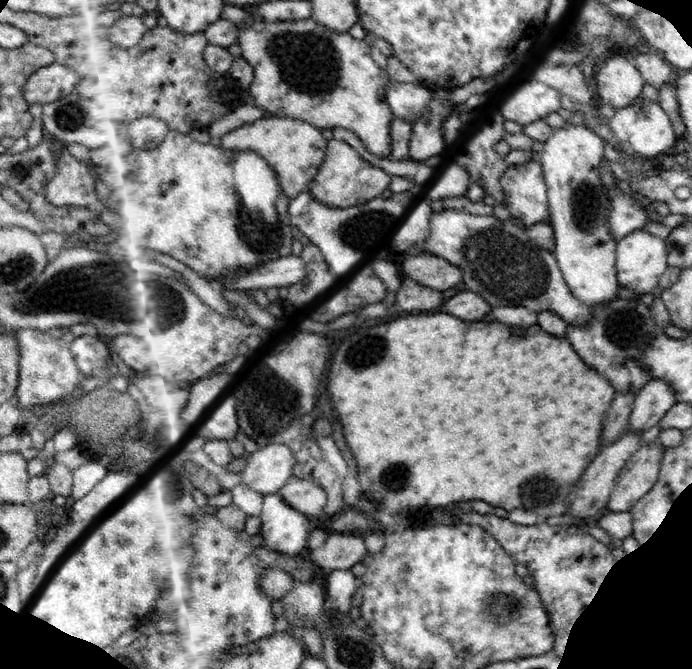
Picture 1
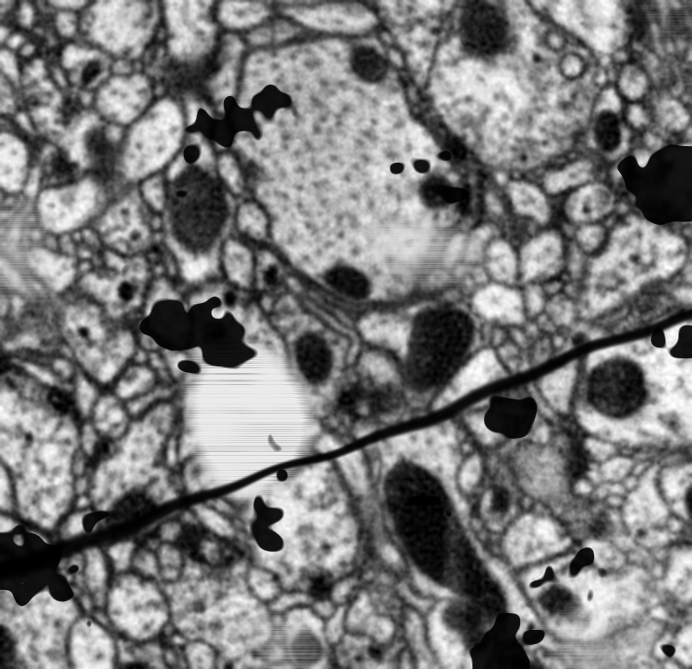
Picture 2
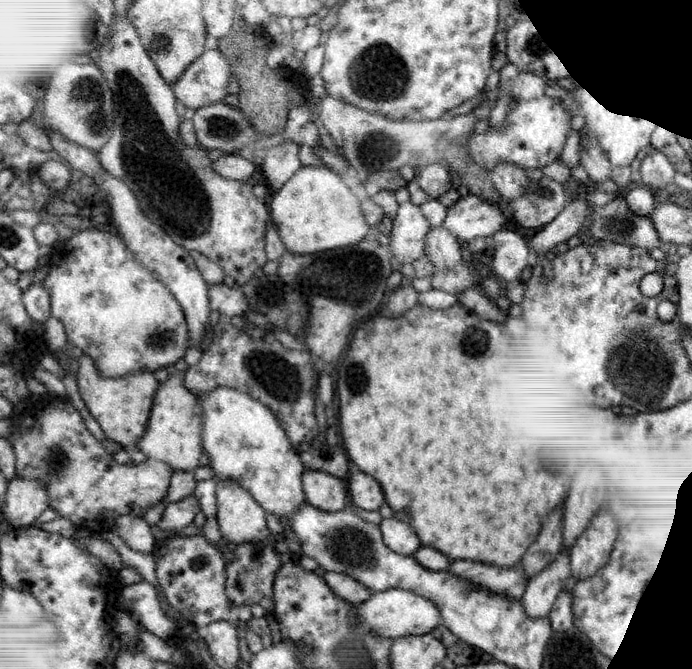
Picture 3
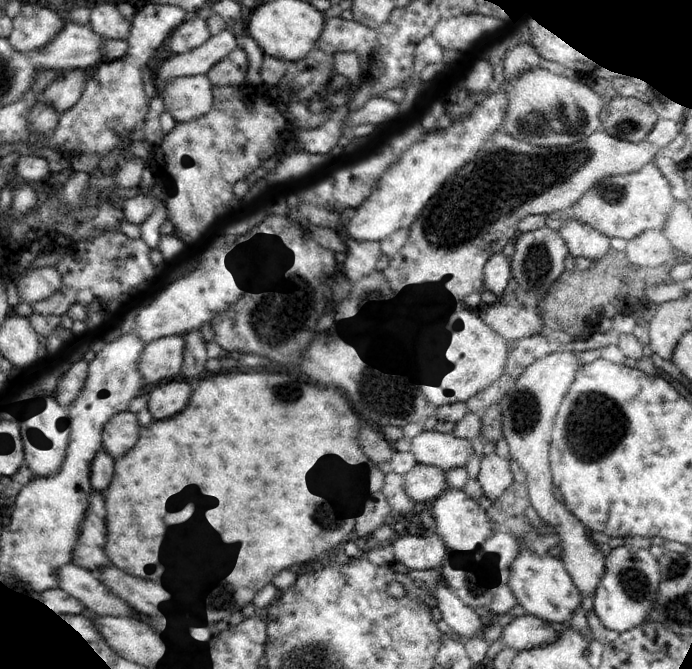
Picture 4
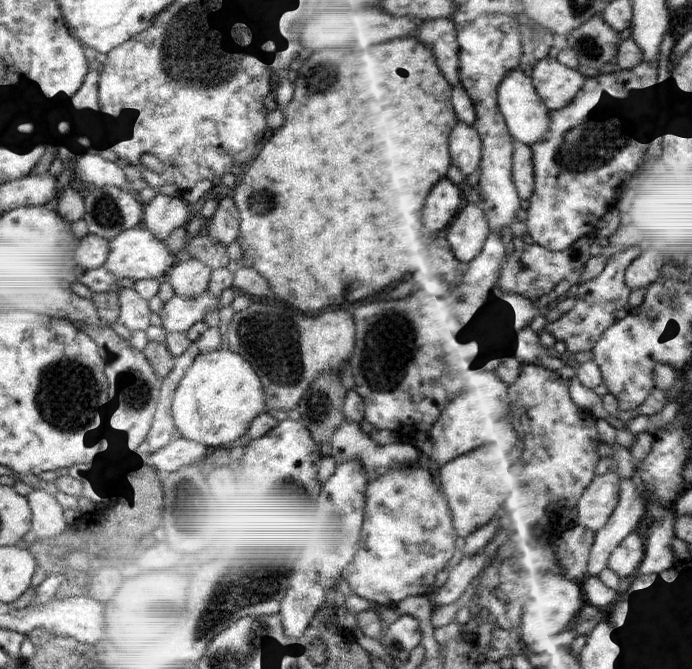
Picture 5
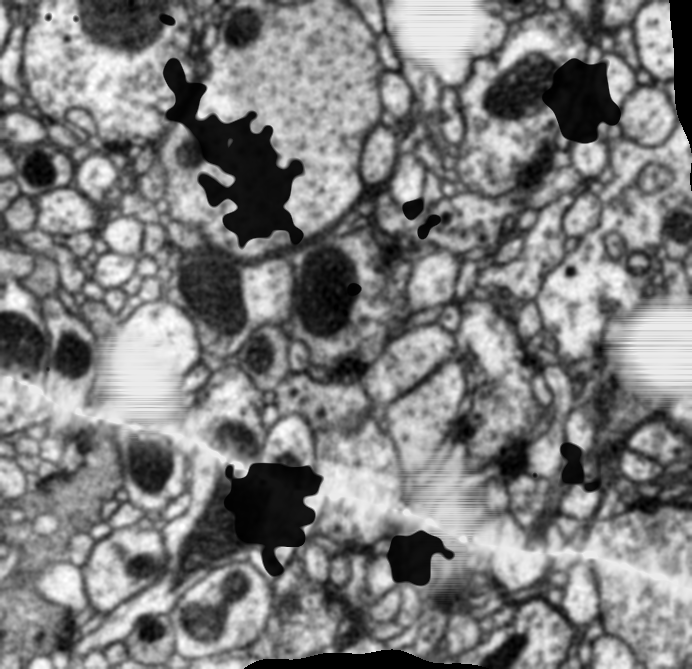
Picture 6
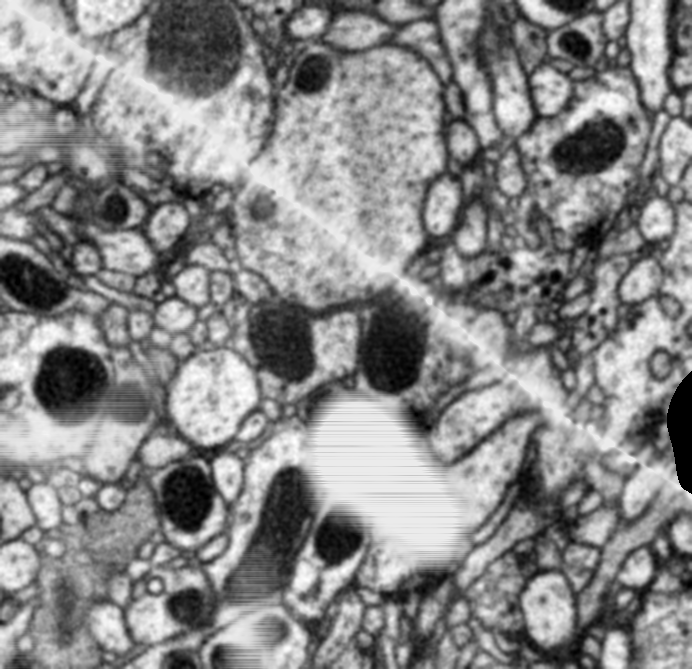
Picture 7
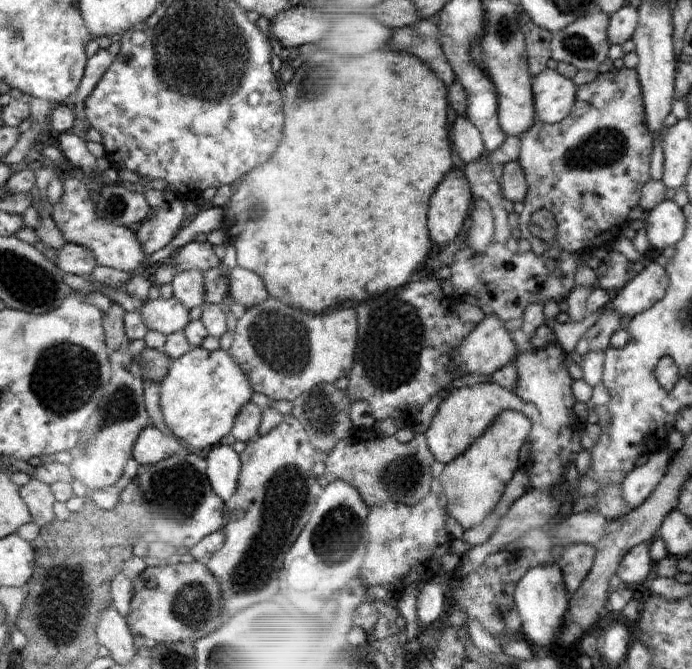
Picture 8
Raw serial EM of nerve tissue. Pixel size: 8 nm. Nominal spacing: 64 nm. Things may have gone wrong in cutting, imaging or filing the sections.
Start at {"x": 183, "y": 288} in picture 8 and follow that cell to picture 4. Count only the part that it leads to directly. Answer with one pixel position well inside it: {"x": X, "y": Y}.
{"x": 422, "y": 482}

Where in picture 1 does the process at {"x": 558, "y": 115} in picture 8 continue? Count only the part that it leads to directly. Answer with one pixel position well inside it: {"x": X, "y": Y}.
{"x": 641, "y": 259}

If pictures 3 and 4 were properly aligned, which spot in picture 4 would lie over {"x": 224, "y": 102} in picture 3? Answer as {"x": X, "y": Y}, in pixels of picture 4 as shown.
{"x": 562, "y": 261}

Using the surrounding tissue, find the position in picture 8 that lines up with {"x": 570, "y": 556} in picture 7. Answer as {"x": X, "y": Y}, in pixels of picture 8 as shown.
{"x": 565, "y": 552}

